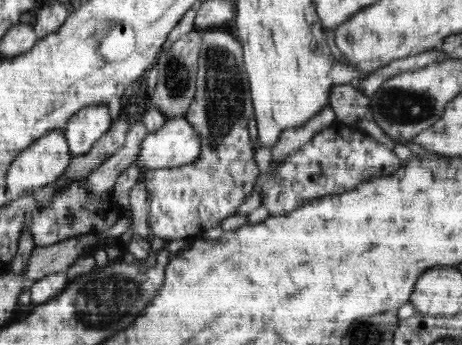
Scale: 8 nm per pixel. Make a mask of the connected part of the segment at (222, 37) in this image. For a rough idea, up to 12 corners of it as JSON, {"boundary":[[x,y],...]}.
{"boundary":[[202,31],[193,163],[143,173],[149,231],[197,238],[259,175],[241,43]]}

